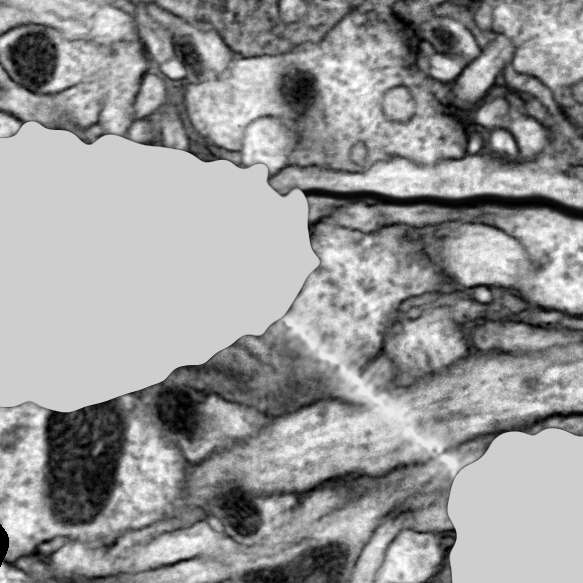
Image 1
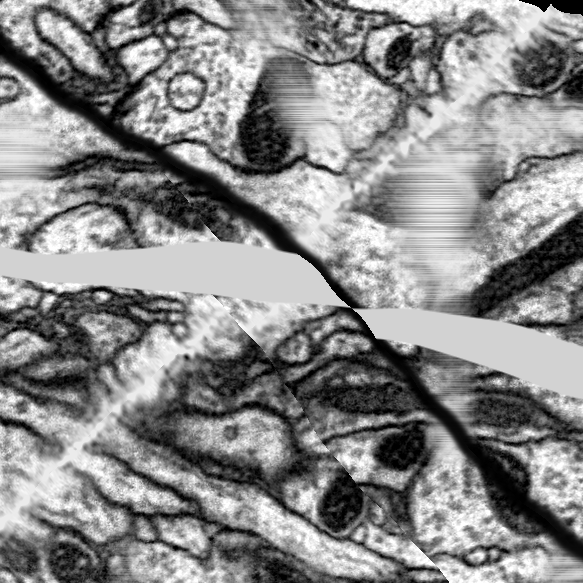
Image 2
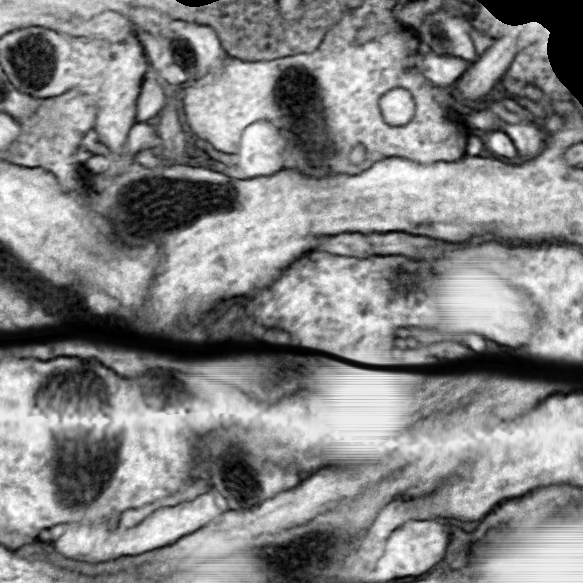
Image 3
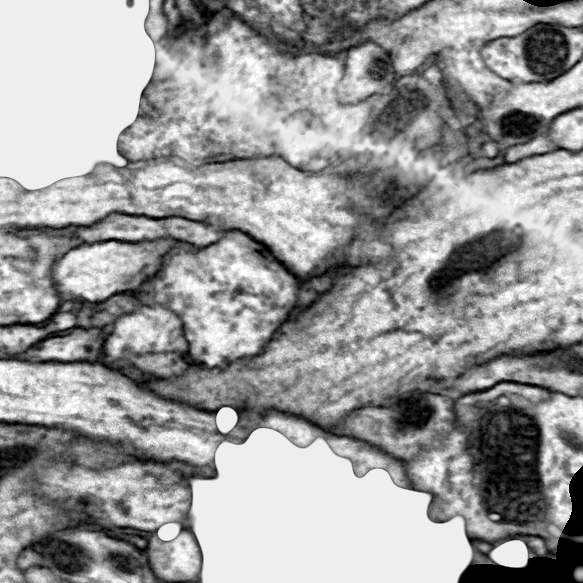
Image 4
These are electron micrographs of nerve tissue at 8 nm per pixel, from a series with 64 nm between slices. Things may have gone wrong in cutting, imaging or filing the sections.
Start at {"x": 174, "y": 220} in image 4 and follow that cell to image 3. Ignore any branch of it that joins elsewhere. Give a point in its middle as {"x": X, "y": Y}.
{"x": 347, "y": 245}

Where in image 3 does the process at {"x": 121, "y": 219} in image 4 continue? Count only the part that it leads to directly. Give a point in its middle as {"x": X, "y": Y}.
{"x": 386, "y": 244}

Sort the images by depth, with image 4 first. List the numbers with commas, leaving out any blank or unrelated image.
4, 1, 3, 2

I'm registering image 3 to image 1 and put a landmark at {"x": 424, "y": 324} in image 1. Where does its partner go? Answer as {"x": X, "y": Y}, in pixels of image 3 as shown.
{"x": 421, "y": 356}

